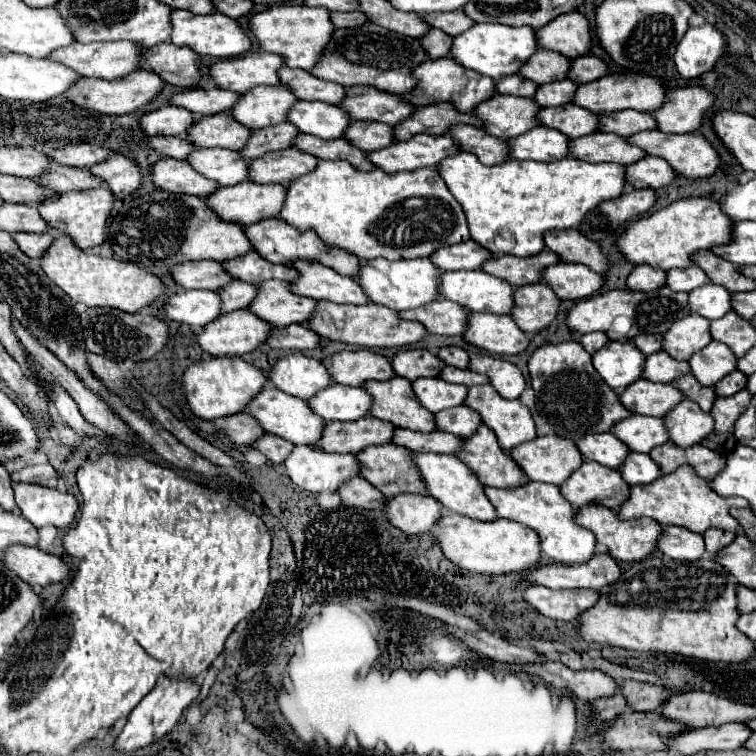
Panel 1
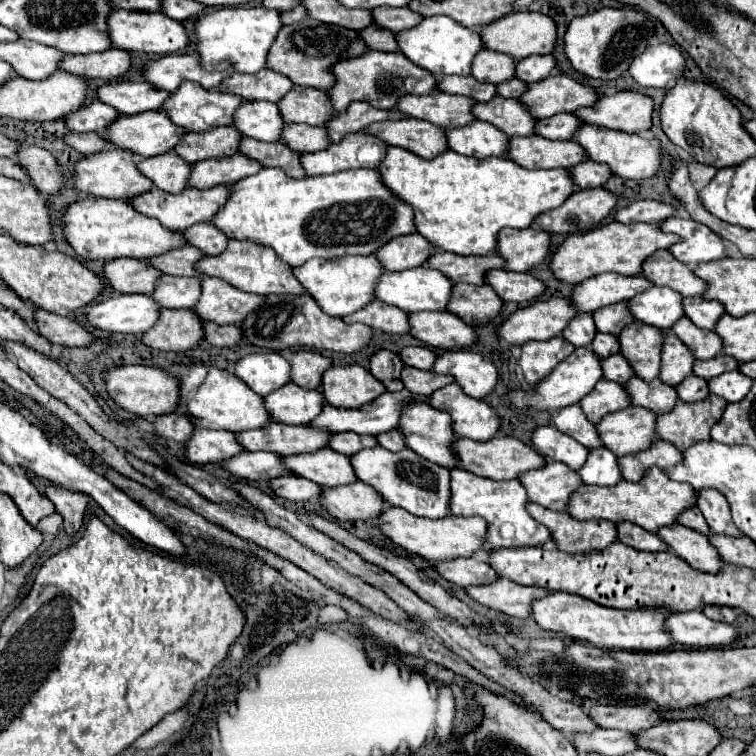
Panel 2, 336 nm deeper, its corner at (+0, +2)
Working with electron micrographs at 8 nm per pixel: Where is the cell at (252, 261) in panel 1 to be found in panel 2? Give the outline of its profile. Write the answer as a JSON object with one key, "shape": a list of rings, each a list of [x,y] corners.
{"shape":[[[186,245],[182,249],[172,249],[164,255],[152,257],[152,259],[148,259],[148,263],[168,275],[196,275],[196,277],[204,279],[206,275],[198,273],[198,269],[194,269],[194,265],[202,257],[204,257],[204,253],[198,253],[198,249],[194,249],[194,245]]]}

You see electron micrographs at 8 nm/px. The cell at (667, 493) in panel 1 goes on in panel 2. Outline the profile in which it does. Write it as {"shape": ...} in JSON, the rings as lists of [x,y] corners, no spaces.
{"shape":[[[654,467],[638,483],[620,481],[614,487],[598,487],[598,485],[580,487],[578,491],[574,491],[570,499],[568,513],[580,521],[588,519],[608,519],[614,523],[630,521],[644,527],[650,533],[658,533],[660,527],[678,521],[678,513],[682,513],[682,509],[688,509],[690,505],[696,505],[696,491],[690,489],[690,485],[686,483],[670,481],[670,477],[666,477],[666,473],[660,467]]]}

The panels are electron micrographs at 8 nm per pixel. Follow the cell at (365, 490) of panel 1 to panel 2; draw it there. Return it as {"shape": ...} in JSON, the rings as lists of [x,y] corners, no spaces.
{"shape":[[[284,475],[270,481],[270,487],[276,495],[288,499],[288,501],[314,501],[320,499],[322,487],[316,485],[310,479],[296,477],[296,475]]]}

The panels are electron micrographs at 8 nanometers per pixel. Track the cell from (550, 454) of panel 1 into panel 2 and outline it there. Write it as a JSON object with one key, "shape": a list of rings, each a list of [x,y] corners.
{"shape":[[[498,435],[492,437],[490,441],[472,441],[472,439],[456,439],[454,441],[454,451],[458,453],[460,459],[460,467],[466,471],[472,471],[474,475],[482,475],[482,477],[490,477],[494,481],[508,481],[508,479],[518,479],[522,473],[530,471],[530,469],[540,469],[546,459],[540,453],[534,453],[534,447],[522,443],[516,437],[508,437],[508,435]]]}

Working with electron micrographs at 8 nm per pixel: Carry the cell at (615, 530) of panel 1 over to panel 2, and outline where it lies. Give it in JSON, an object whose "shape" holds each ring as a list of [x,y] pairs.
{"shape":[[[528,503],[530,515],[546,525],[558,543],[558,549],[566,553],[586,553],[592,549],[604,549],[616,541],[616,523],[612,521],[578,521],[566,511],[550,511],[540,505]]]}

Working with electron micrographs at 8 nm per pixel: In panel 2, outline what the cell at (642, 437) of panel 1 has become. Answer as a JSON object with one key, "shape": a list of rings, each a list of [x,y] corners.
{"shape":[[[574,403],[570,407],[564,407],[558,415],[554,415],[552,425],[558,427],[562,433],[574,437],[578,443],[582,443],[588,449],[602,447],[602,441],[598,441],[596,425],[586,421],[586,415],[582,413],[578,403]]]}

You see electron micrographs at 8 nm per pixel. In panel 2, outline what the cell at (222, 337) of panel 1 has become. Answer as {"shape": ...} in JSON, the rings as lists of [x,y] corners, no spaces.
{"shape":[[[162,309],[158,323],[144,333],[142,341],[160,351],[190,351],[202,343],[204,321],[192,309]]]}

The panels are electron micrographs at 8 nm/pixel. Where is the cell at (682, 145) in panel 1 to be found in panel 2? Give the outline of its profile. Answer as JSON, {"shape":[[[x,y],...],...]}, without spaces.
{"shape":[[[584,125],[578,129],[574,135],[574,141],[578,141],[588,157],[598,163],[610,165],[612,173],[624,179],[648,179],[654,177],[656,171],[660,169],[662,163],[662,145],[658,139],[644,139],[640,135],[624,133],[624,131],[612,131],[606,127],[594,127],[594,125]]]}

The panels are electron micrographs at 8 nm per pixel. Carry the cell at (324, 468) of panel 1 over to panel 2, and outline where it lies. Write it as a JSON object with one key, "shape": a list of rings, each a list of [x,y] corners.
{"shape":[[[244,451],[228,461],[224,461],[224,467],[246,481],[272,481],[274,477],[290,475],[290,471],[284,467],[284,457],[270,451]]]}

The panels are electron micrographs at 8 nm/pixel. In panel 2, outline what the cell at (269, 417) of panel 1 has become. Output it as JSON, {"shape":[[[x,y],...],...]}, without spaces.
{"shape":[[[192,365],[190,373],[176,371],[176,375],[180,379],[178,413],[188,413],[188,417],[196,427],[226,429],[226,431],[242,433],[250,429],[260,429],[262,425],[268,425],[274,421],[270,413],[266,413],[266,405],[262,405],[262,397],[258,397],[258,393],[254,393],[252,389],[246,389],[246,385],[242,385],[242,381],[238,381],[234,373],[228,373],[216,367]]]}

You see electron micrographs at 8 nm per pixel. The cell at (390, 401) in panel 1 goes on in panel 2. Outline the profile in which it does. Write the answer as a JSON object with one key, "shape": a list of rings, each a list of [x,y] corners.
{"shape":[[[360,365],[330,367],[324,373],[320,389],[330,405],[344,409],[358,409],[358,405],[368,405],[374,401],[374,397],[386,391],[386,387]]]}

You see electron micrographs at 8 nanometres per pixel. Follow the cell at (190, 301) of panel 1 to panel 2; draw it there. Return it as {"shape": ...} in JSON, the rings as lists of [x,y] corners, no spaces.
{"shape":[[[114,295],[88,307],[90,325],[110,333],[142,335],[158,321],[160,305],[150,295]]]}

